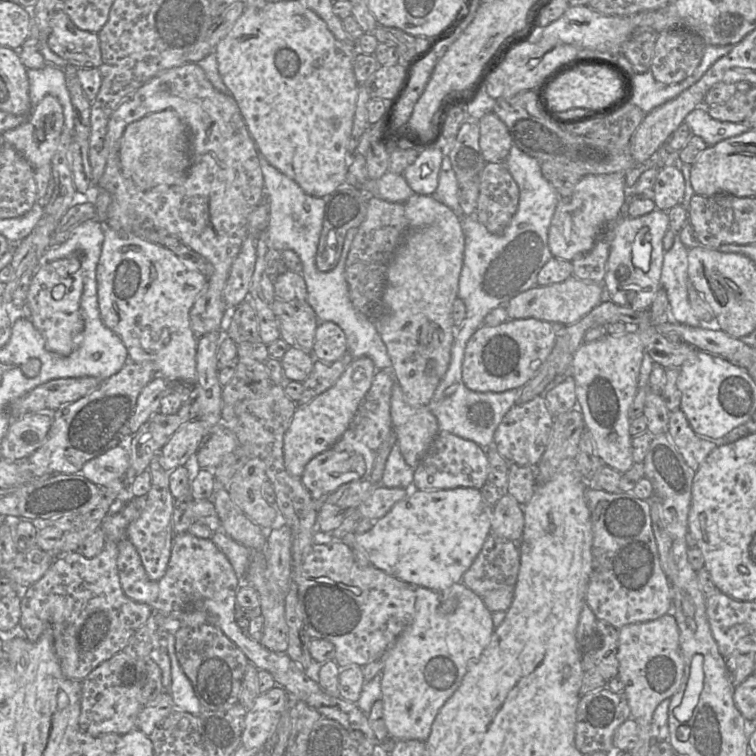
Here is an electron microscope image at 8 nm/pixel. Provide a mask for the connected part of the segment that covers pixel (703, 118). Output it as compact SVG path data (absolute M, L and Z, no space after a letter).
M699 106L690 112L684 123L688 125L692 134L702 138L708 147L728 138L739 136L750 129L747 122L731 123L715 120L708 114L704 106Z

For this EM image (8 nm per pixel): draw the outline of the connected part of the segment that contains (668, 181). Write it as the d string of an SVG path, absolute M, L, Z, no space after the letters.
M678 164L660 168L653 186L653 201L657 209L665 212L682 204L685 195L685 180Z

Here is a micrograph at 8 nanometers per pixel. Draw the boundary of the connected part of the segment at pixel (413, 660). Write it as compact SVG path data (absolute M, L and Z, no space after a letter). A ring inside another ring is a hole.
M462 582L453 584L446 590L433 591L416 587L416 613L412 623L401 633L390 647L383 668L381 700L386 728L396 740L420 740L425 742L432 724L442 706L459 687L469 665L477 660L491 640L495 626L492 613L485 606L482 597L474 593ZM441 598L456 598L457 605L450 614L441 614Z

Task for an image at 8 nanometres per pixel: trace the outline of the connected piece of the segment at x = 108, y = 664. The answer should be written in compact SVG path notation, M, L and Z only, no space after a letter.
M120 651L101 663L81 682L81 713L79 729L93 737L115 733L120 736L137 728L137 716L142 709L141 691L147 680L147 658L133 658Z

